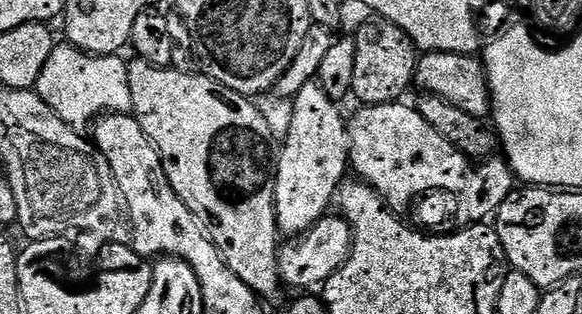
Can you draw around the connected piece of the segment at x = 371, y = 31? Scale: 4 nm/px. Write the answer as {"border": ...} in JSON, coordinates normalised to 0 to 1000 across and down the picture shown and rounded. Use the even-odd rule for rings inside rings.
{"border":[[[636,51],[615,99],[607,99],[605,118],[612,140],[612,232],[605,239],[607,309],[615,309],[622,338],[651,338],[686,322],[692,309],[691,296],[701,280],[706,283],[718,213],[722,162],[711,131],[694,102],[694,89],[674,76],[674,64],[648,51]]]}

